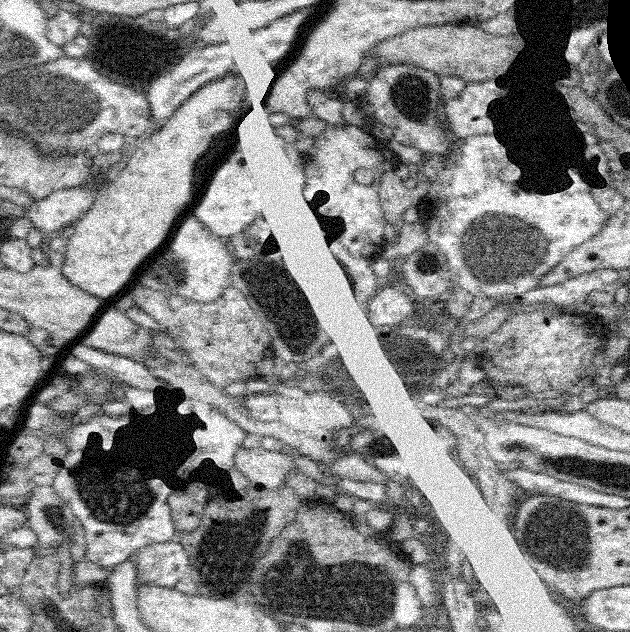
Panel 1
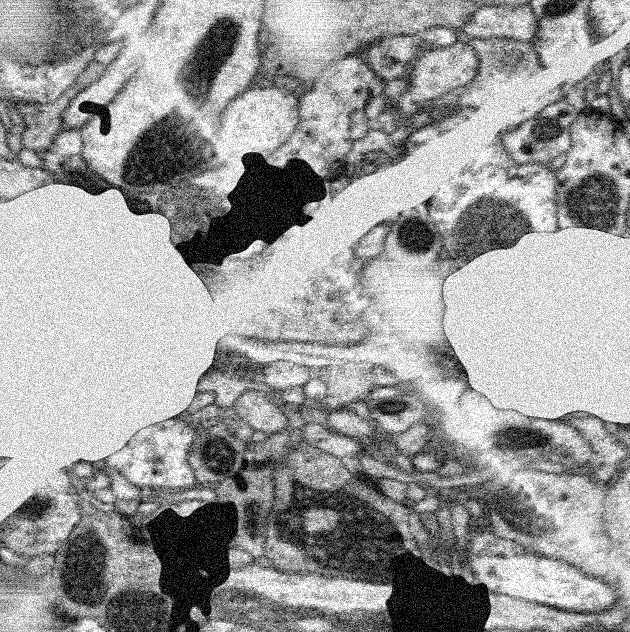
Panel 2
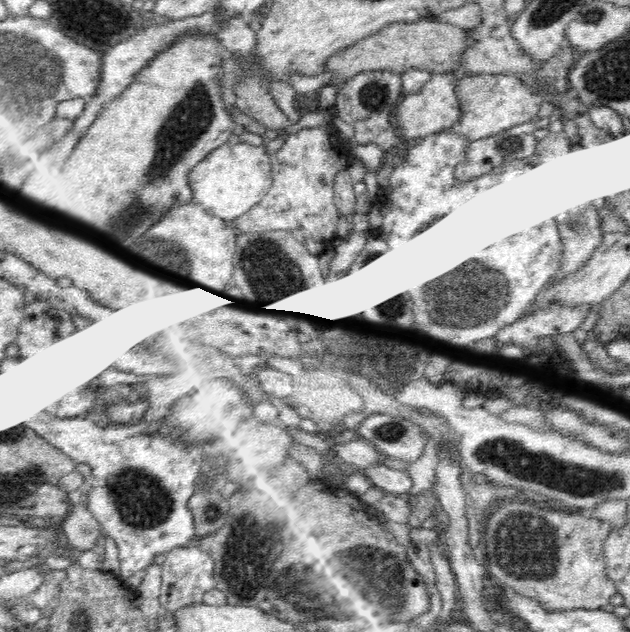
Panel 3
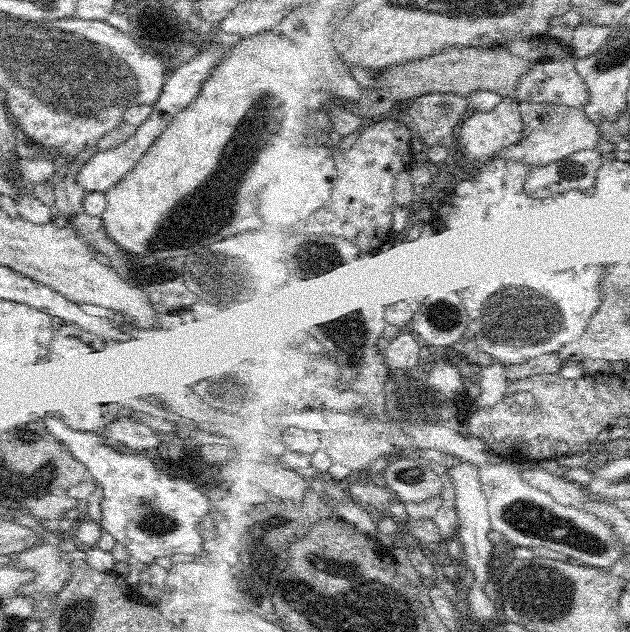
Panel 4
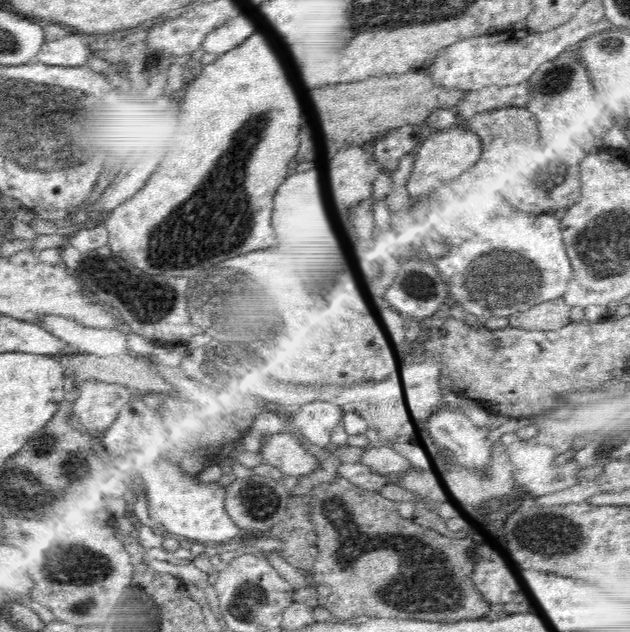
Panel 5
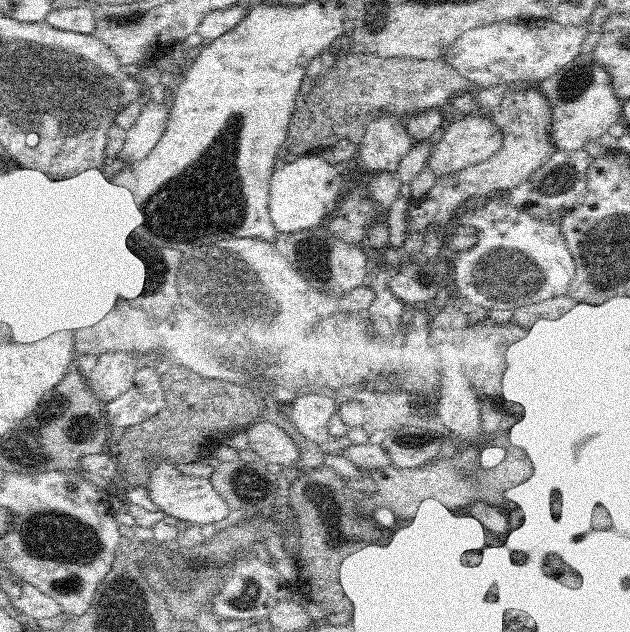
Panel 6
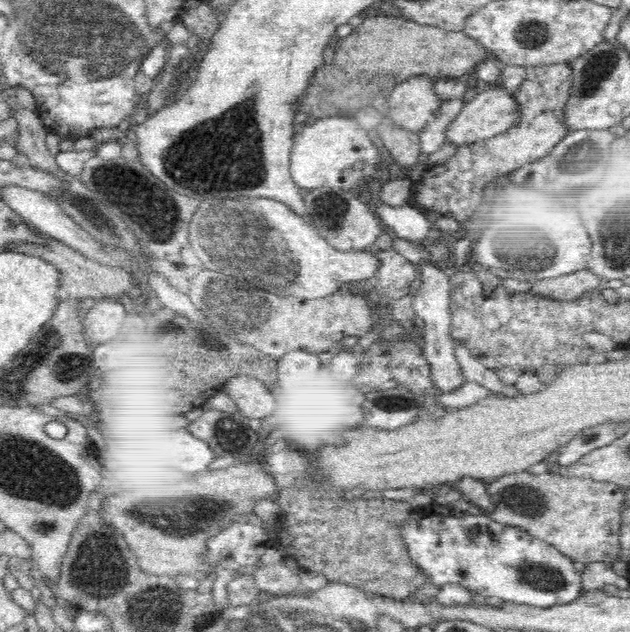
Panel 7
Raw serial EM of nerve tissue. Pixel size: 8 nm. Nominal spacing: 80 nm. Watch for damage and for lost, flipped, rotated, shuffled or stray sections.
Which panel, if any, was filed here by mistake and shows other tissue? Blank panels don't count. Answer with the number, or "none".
none

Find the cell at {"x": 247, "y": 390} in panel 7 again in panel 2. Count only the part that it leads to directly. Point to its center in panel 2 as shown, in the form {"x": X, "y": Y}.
{"x": 255, "y": 408}

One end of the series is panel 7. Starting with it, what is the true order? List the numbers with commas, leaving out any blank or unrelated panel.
7, 6, 5, 2, 4, 3, 1

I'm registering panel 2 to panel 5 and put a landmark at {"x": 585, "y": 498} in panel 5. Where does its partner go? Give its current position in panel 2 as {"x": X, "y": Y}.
{"x": 549, "y": 463}

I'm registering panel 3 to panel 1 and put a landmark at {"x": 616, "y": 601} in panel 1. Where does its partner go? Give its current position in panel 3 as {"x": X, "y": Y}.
{"x": 587, "y": 624}

